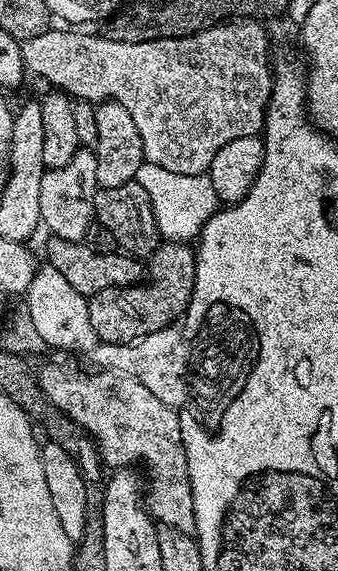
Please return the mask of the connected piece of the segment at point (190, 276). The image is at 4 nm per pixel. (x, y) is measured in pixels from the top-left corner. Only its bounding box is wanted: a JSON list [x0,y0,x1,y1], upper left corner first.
[90,241,196,345]

